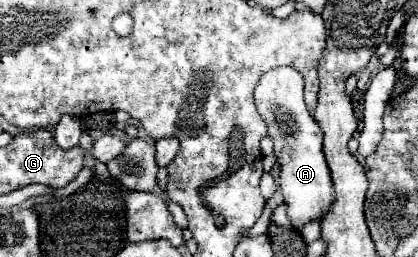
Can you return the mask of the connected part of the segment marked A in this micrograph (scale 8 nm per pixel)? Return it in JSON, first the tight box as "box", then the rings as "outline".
{"box":[254,68,334,230],"outline":[[[274,68],[268,70],[260,82],[254,88],[254,104],[268,124],[268,136],[274,140],[274,156],[280,166],[280,190],[284,196],[284,204],[288,208],[288,218],[296,230],[300,230],[308,222],[320,222],[324,214],[330,212],[334,204],[334,188],[332,188],[332,178],[328,172],[328,164],[324,160],[322,152],[322,130],[318,128],[316,120],[310,116],[306,104],[304,104],[304,80],[300,72],[294,68]]]}

